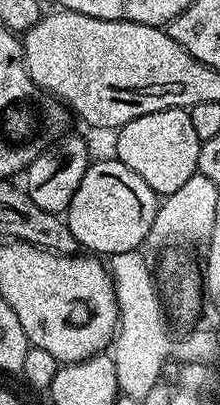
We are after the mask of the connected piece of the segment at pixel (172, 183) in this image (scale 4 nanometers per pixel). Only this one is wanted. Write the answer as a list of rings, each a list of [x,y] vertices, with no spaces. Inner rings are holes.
[[[165,109],[164,111],[152,111],[152,115],[140,115],[140,119],[132,119],[132,123],[122,126],[117,130],[116,137],[118,142],[115,143],[114,149],[117,160],[123,161],[152,191],[159,195],[169,195],[180,191],[188,179],[198,171],[198,160],[200,159],[200,147],[202,140],[196,135],[196,130],[192,128],[192,119],[189,112],[185,109]]]

